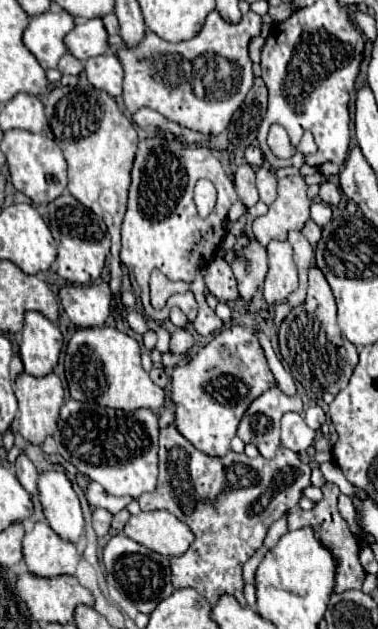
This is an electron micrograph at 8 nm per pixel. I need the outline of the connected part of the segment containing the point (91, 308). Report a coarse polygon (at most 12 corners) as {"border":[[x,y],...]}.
{"border":[[65,285],[59,299],[77,327],[101,327],[109,285]]}

